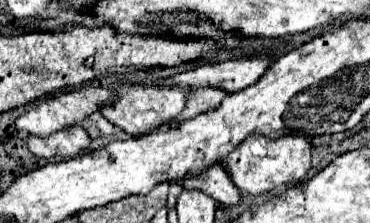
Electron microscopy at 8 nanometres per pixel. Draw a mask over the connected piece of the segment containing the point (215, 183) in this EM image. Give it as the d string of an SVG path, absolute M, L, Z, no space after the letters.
M210 165L202 175L196 175L196 177L184 177L184 181L180 181L180 185L188 187L188 189L204 191L206 195L210 195L212 199L216 199L218 203L224 203L224 205L230 205L230 203L236 205L240 201L238 189L234 187L228 173L220 165Z

